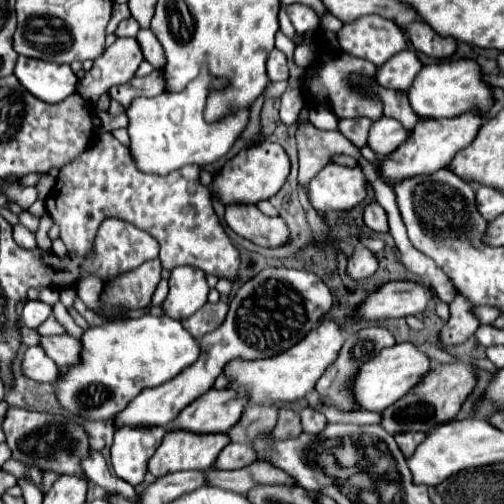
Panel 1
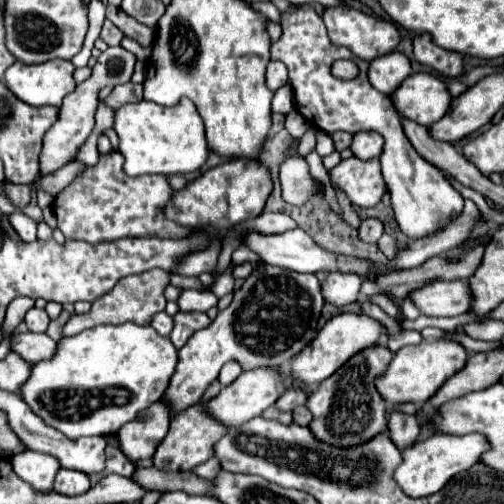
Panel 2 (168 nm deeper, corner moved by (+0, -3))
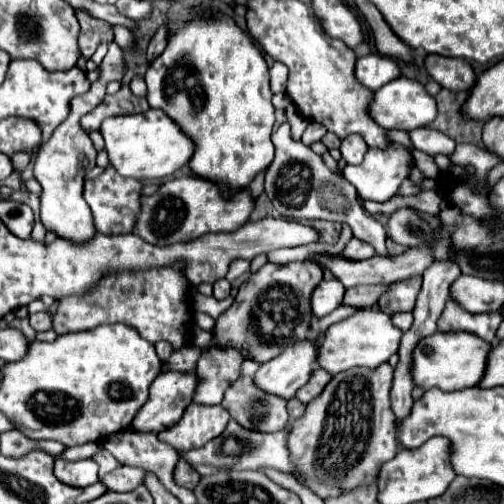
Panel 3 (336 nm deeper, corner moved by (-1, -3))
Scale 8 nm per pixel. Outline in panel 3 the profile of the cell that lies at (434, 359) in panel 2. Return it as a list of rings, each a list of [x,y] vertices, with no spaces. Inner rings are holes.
[[[434,332],[432,336],[422,338],[414,350],[414,384],[422,386],[424,390],[440,388],[446,392],[478,386],[486,370],[490,348],[490,342],[480,340],[480,336],[472,332]]]

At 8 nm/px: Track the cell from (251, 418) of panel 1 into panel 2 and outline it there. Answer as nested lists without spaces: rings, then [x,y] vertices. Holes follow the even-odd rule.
[[[287,390],[285,394],[281,394],[281,398],[275,402],[275,408],[281,412],[291,412],[295,406],[305,404],[307,396],[303,390]]]

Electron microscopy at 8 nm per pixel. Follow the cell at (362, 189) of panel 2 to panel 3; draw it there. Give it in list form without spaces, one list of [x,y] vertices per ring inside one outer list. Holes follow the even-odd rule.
[[[392,142],[384,150],[382,148],[370,148],[366,152],[364,162],[358,164],[358,166],[346,166],[344,172],[342,172],[342,176],[358,190],[358,194],[360,194],[362,200],[386,202],[386,200],[390,200],[396,194],[396,190],[402,184],[402,180],[408,178],[410,168],[412,168],[410,158],[412,158],[412,152],[406,146]]]

